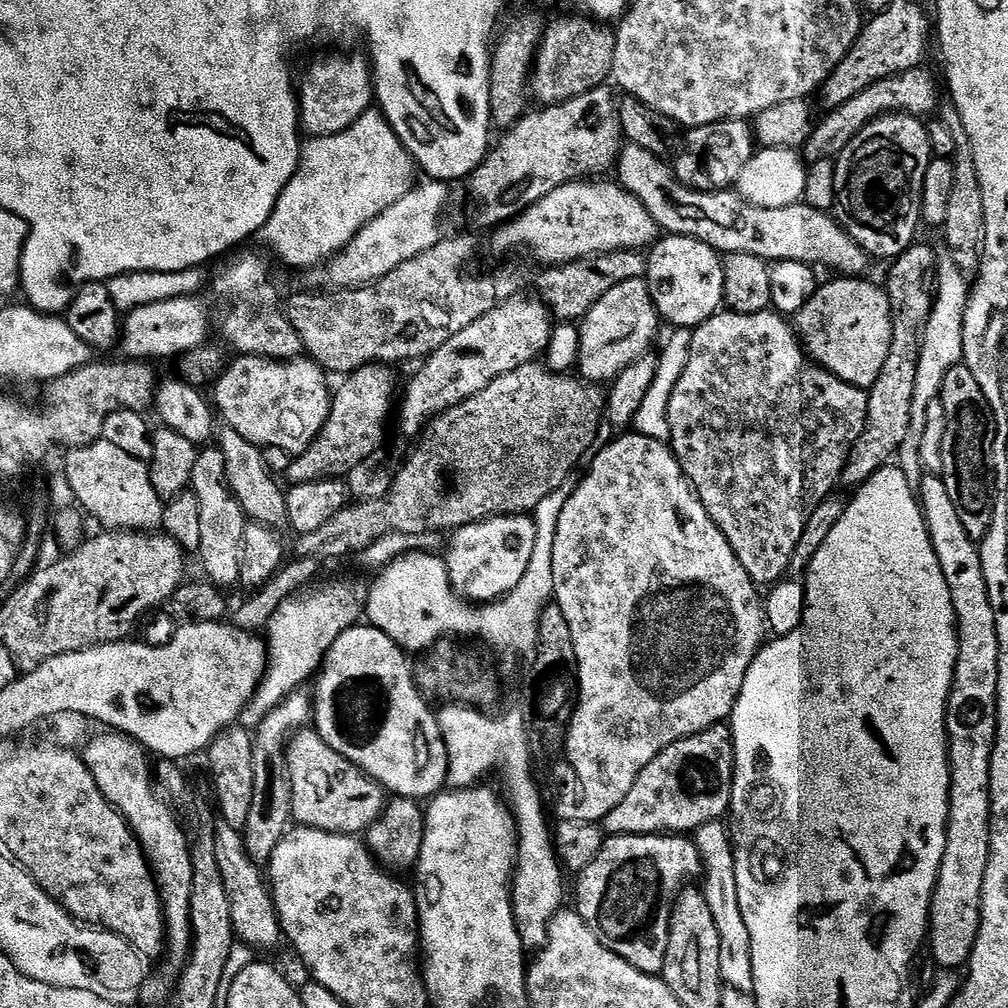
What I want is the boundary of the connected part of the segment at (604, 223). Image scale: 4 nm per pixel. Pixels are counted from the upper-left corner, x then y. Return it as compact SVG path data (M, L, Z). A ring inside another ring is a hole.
M573 182L550 190L546 198L542 198L537 204L531 204L507 224L499 225L492 235L492 248L500 256L507 252L529 252L540 266L555 266L573 264L575 260L587 260L589 256L601 256L603 252L647 249L656 243L658 229L644 203L620 187L619 183L600 185L600 182Z

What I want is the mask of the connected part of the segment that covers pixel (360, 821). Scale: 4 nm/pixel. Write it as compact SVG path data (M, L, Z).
M301 730L287 741L286 779L292 787L290 816L297 825L317 828L323 832L337 832L340 836L359 837L367 833L368 827L384 812L386 793L378 781L371 780L354 762L342 758L338 750L330 750L330 746L326 746L326 742L315 730Z

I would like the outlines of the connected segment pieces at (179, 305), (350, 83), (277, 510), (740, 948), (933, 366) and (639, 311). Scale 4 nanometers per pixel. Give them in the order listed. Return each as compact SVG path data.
M196 296L170 298L166 302L152 302L150 306L138 306L122 320L122 348L125 357L136 362L168 360L171 356L183 357L184 353L203 348L207 343L210 312Z
M328 56L308 68L304 81L298 84L300 127L309 137L333 136L351 126L359 116L369 111L374 104L374 81L367 59L360 56Z
M227 426L219 429L218 447L222 458L226 462L226 478L232 491L232 497L240 503L240 509L244 511L249 521L264 524L273 530L280 530L288 524L288 511L286 510L286 492L282 487L276 485L274 477L268 473L264 465L265 453L257 448L255 444L246 442L233 428Z
M723 823L703 824L694 833L696 848L700 851L702 865L702 891L714 914L714 926L718 926L720 943L720 979L725 985L739 992L752 992L754 986L754 966L750 950L750 930L742 918L738 906L738 882L736 881L736 859L734 858L732 837Z
M951 258L941 259L936 269L936 300L932 304L926 330L922 334L918 354L918 375L914 381L914 402L912 403L912 425L908 431L913 441L918 442L922 438L930 402L940 398L942 382L946 382L946 374L950 374L950 370L961 364L964 359L962 330L969 295L969 277L960 271L959 266Z
M647 279L631 280L622 282L622 286L614 286L606 298L599 300L587 312L579 325L579 375L588 382L615 380L622 370L626 370L626 366L630 366L630 362L638 362L638 358L650 351L659 328L662 328L662 321L650 298Z

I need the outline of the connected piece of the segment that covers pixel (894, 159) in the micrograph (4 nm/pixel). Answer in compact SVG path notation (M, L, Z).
M889 114L868 124L852 139L850 146L841 152L835 161L836 201L834 215L840 226L848 231L848 236L858 246L862 246L869 257L881 256L891 262L911 248L917 239L916 231L922 228L922 182L926 170L934 159L930 150L928 129L923 119L903 114Z

